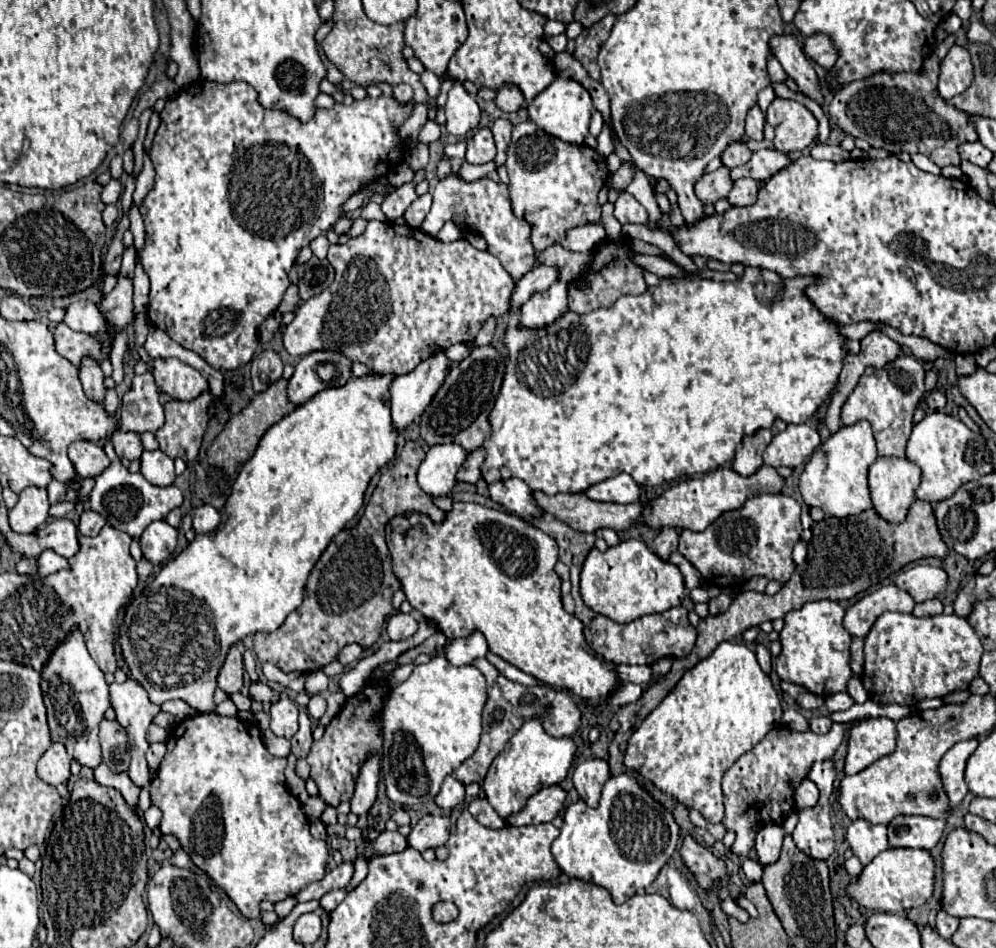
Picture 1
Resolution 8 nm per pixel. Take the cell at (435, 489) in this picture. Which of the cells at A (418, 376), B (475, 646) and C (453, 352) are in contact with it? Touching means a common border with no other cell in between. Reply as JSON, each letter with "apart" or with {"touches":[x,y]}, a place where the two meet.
{"A":"apart","B":"apart","C":"apart"}

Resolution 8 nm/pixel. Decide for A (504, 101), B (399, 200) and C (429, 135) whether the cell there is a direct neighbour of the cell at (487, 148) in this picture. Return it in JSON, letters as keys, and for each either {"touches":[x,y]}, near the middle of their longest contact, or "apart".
{"A":"apart","B":"apart","C":"apart"}

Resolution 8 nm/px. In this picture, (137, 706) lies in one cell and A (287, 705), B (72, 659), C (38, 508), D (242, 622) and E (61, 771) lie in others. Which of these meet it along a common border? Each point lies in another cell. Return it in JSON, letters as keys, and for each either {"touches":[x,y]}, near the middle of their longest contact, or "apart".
{"A":"apart","B":{"touches":[108,695]},"C":"apart","D":{"touches":[144,690]},"E":"apart"}

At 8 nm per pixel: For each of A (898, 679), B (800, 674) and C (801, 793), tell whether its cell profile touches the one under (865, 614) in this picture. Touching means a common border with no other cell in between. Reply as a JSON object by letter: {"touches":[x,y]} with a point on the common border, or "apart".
{"A":{"touches":[885,612]},"B":{"touches":[844,625]},"C":"apart"}

